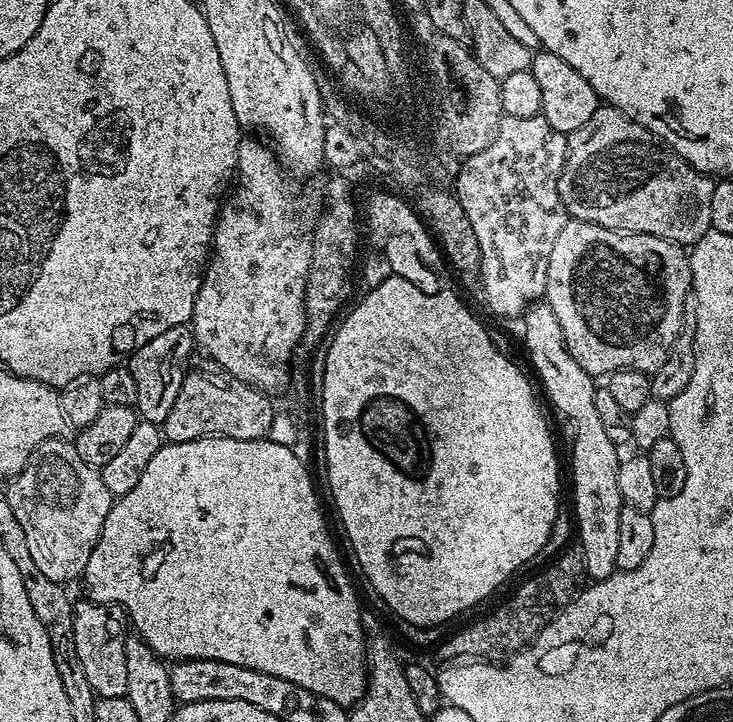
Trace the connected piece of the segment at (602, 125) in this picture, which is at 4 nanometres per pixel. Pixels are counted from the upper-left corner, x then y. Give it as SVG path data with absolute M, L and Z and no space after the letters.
M601 106L586 126L567 133L566 162L558 178L558 194L569 217L585 220L615 232L650 234L681 246L691 246L702 234L713 231L710 201L714 199L717 181L696 168L691 168L677 152L656 139L655 134L638 122L626 118L617 108Z

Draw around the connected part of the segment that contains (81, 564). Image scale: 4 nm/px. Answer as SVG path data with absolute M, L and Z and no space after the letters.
M44 440L32 451L28 465L7 484L10 510L14 510L14 518L18 518L26 534L38 570L59 584L79 581L114 503L106 482L102 482L100 469L82 462L75 443Z

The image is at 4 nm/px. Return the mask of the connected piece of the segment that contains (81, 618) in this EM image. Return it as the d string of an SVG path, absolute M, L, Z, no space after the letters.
M80 598L74 604L74 646L78 646L78 659L90 686L99 698L126 696L126 637L130 621L118 604L95 604Z

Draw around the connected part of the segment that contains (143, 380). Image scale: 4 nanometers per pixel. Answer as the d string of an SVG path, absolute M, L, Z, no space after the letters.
M183 324L165 330L158 334L158 338L150 338L146 346L132 353L130 367L134 374L134 383L138 386L138 398L134 407L140 420L149 420L157 426L163 425L174 406L174 398L178 398L178 390L182 388L182 378L189 367L188 355L192 348L194 352L192 329L188 324Z

